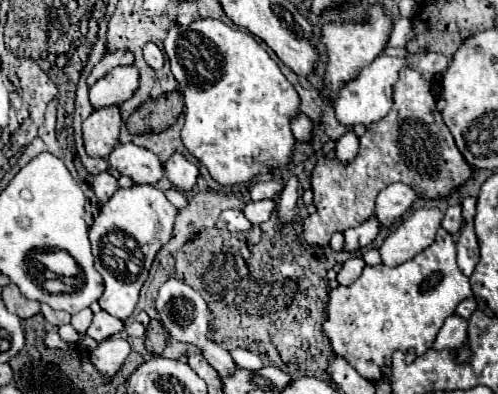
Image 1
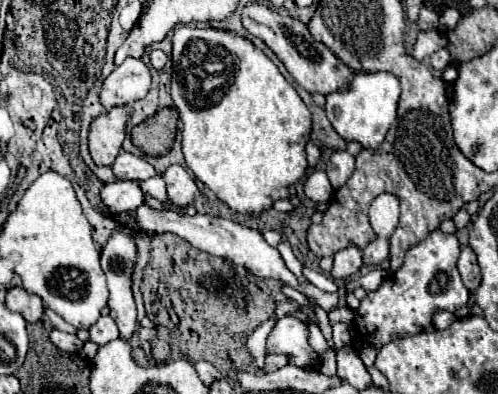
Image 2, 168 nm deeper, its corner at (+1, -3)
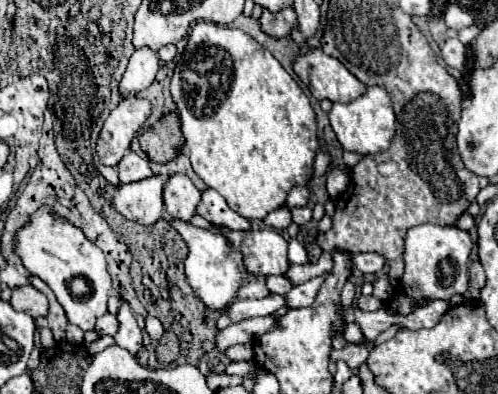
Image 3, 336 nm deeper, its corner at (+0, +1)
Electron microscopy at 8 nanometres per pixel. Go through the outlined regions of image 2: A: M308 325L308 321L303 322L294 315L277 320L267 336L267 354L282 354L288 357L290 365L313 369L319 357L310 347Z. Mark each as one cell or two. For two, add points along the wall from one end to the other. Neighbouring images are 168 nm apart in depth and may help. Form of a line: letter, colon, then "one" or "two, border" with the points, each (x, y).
A: one

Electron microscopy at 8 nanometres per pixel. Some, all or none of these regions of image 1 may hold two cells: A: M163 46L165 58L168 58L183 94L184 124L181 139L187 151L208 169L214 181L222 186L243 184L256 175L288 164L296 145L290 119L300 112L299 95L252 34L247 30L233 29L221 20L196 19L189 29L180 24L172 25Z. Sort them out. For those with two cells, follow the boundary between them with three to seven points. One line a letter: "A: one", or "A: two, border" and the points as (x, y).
A: one

